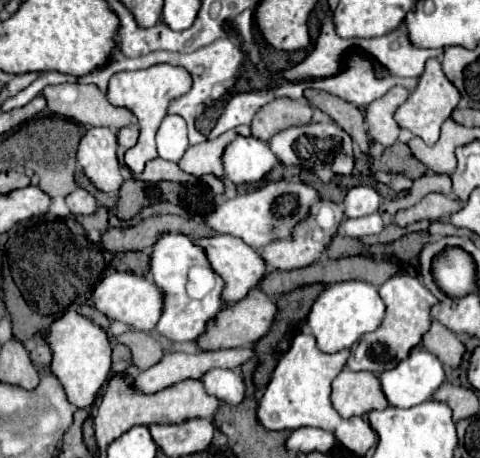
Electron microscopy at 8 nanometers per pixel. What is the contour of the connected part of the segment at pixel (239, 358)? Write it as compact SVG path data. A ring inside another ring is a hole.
M239 347L239 349L223 349L223 351L203 351L199 355L189 355L189 353L167 353L157 365L153 365L151 369L141 371L135 377L135 385L143 391L143 393L157 393L163 391L167 387L177 385L183 379L203 379L203 375L215 367L223 367L223 369L239 369L245 361L249 361L255 355L255 351L251 347Z

